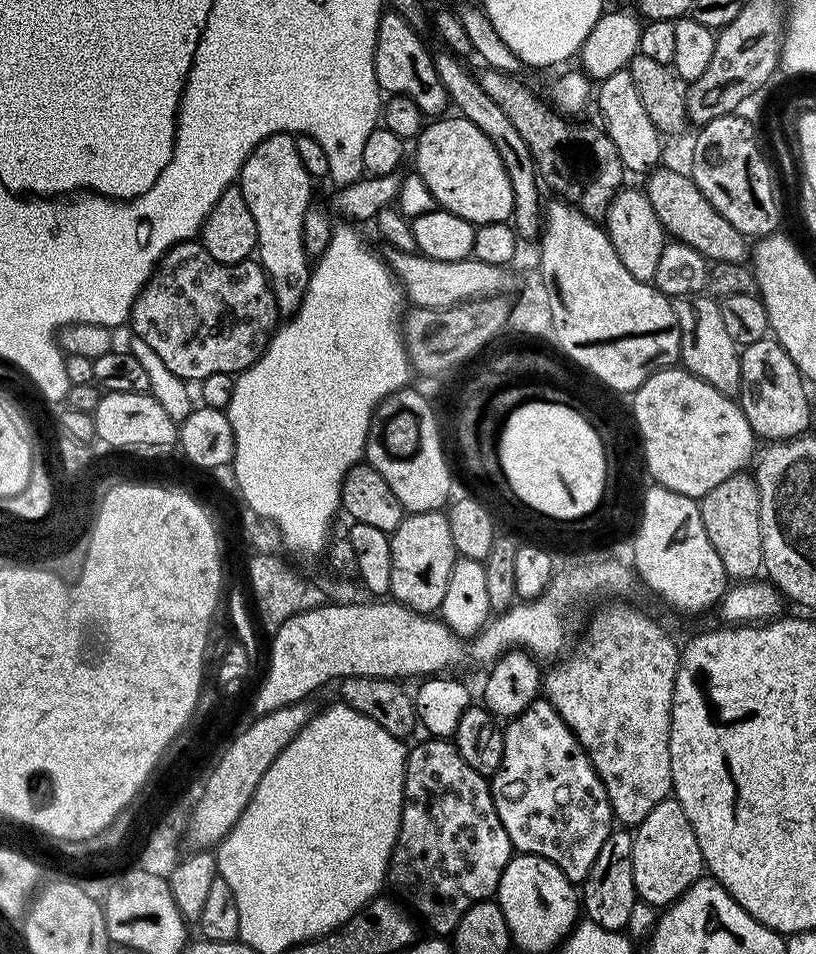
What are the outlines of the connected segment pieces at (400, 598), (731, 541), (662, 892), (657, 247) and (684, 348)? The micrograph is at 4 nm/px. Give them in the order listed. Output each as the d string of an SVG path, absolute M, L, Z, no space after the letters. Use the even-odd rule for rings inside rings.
M443 511L414 512L405 515L404 521L390 536L392 542L391 599L405 604L415 612L435 613L446 598L446 582L450 570L458 559L454 538L450 538L450 522Z
M751 471L736 472L726 482L714 486L710 494L698 501L706 538L718 553L729 581L747 582L757 579L764 567L762 554L762 498Z
M674 798L658 802L642 822L635 825L632 837L632 857L634 858L634 886L637 897L645 900L657 910L663 910L676 901L686 889L705 875L702 850L686 810Z
M621 187L609 203L608 212L602 219L602 227L618 258L622 258L622 266L626 266L626 270L630 270L634 278L651 282L658 270L658 262L662 259L666 233L658 214L654 214L654 206L650 206L647 191Z
M711 295L686 296L674 304L680 331L679 363L690 374L702 378L714 390L733 398L739 397L742 386L741 349L730 338L730 333L722 323L722 310Z

